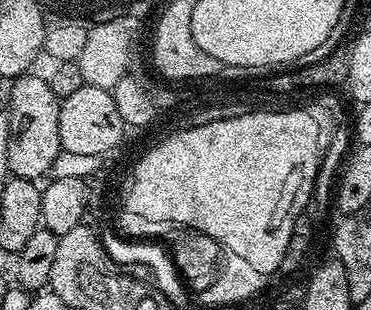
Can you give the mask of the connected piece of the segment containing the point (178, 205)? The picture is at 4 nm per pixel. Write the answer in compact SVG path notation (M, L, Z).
M261 110L244 114L242 117L224 118L222 121L208 122L207 125L178 128L167 140L159 142L155 148L150 148L138 160L134 168L134 177L130 180L130 192L126 192L124 199L136 210L144 210L146 216L155 218L176 218L185 224L198 224L198 228L206 228L206 232L214 232L218 240L226 240L238 256L246 256L254 268L272 269L275 273L288 250L289 239L292 238L294 217L297 213L305 213L306 205L312 197L312 169L322 161L323 151L318 148L318 123L308 114L280 114L276 110Z

